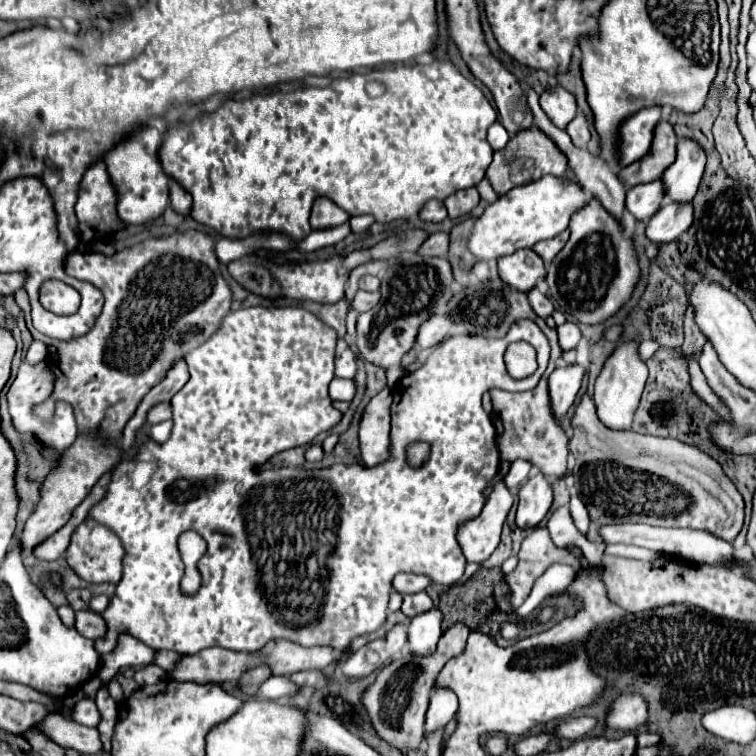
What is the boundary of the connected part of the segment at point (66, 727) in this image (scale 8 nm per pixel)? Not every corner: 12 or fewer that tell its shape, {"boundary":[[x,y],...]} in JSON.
{"boundary":[[49,713],[39,727],[61,747],[99,755],[101,735],[93,727]]}

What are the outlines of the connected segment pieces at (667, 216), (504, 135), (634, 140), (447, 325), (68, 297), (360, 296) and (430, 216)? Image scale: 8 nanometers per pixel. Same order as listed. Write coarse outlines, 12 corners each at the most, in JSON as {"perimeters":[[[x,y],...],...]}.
{"perimeters":[[[665,201],[649,219],[655,243],[679,239],[693,223],[691,203]],[[497,121],[487,133],[493,151],[507,145],[509,133]],[[647,107],[619,129],[619,165],[639,161],[651,147],[661,107]],[[431,315],[417,333],[415,345],[429,349],[451,329],[447,315]],[[58,280],[41,285],[41,305],[75,313],[79,293]],[[359,291],[353,307],[359,313],[369,311],[379,303],[379,293]],[[431,199],[419,211],[425,223],[439,223],[447,217],[443,201]]]}

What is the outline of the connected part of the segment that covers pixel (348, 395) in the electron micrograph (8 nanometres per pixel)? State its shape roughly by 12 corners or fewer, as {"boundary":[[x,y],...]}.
{"boundary":[[333,379],[328,389],[334,401],[353,401],[353,379]]}

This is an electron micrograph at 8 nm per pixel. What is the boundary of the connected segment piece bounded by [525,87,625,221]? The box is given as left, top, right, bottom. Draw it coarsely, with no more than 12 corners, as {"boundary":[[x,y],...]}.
{"boundary":[[525,87],[529,109],[543,133],[567,155],[585,191],[621,221],[625,187],[607,161],[573,147],[547,119],[539,95]]}

